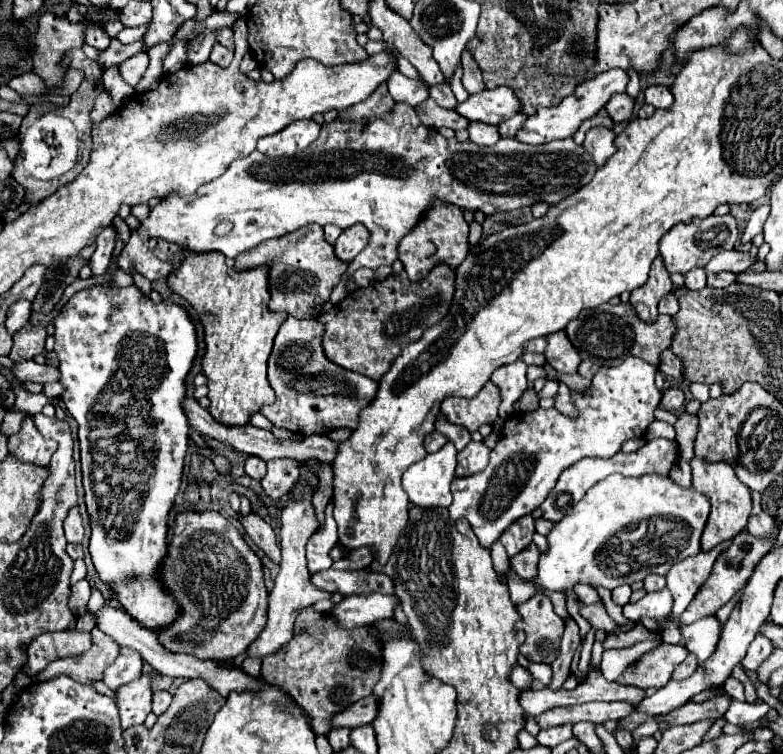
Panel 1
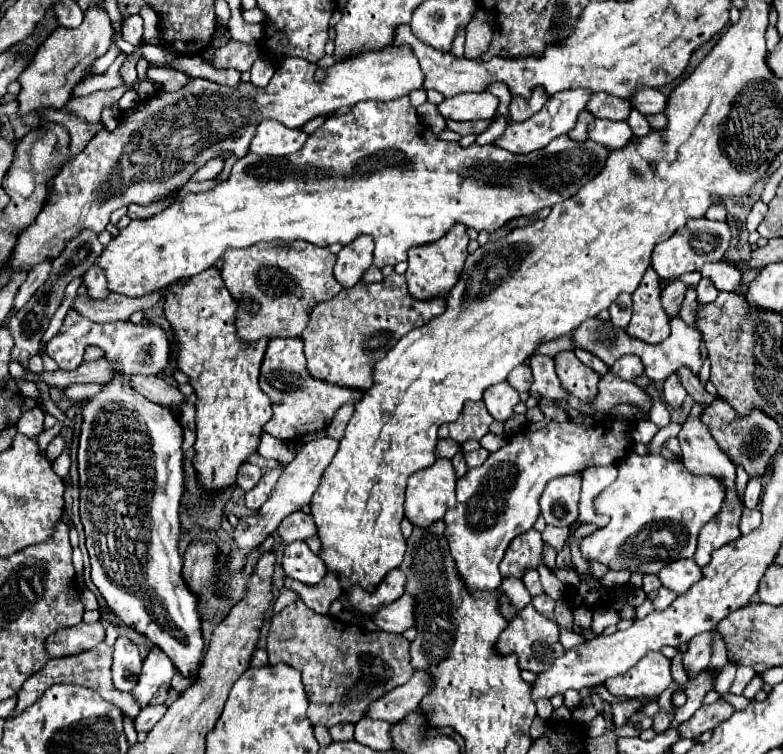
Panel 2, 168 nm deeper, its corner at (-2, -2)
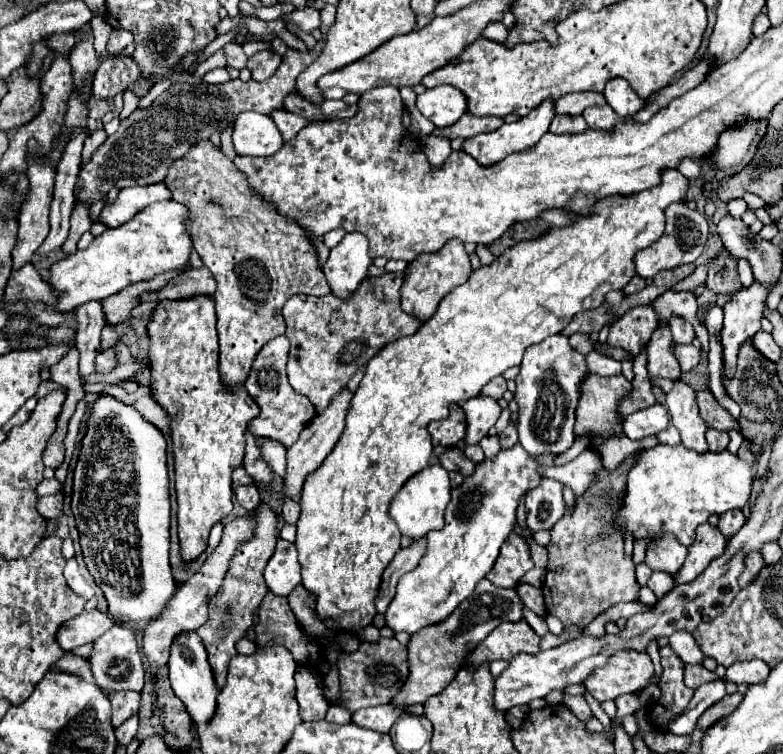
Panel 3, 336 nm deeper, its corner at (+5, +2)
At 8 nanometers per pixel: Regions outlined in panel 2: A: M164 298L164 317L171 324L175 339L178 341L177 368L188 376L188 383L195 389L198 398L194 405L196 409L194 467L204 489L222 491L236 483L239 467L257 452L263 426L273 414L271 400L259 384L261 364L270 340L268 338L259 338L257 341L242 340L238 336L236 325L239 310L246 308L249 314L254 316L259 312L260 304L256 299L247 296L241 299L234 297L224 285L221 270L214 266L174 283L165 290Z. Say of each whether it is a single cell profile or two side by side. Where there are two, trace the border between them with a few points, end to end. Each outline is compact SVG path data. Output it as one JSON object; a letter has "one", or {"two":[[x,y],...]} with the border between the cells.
{"A":"one"}

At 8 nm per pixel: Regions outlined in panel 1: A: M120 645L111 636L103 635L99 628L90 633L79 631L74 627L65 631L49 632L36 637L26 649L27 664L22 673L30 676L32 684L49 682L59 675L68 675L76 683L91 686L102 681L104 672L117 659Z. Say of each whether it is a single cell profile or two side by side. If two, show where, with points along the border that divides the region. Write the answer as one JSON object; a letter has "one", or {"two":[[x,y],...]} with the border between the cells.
{"A":{"two":[[90,632],[91,645],[87,650],[72,657],[56,658],[30,676]]}}

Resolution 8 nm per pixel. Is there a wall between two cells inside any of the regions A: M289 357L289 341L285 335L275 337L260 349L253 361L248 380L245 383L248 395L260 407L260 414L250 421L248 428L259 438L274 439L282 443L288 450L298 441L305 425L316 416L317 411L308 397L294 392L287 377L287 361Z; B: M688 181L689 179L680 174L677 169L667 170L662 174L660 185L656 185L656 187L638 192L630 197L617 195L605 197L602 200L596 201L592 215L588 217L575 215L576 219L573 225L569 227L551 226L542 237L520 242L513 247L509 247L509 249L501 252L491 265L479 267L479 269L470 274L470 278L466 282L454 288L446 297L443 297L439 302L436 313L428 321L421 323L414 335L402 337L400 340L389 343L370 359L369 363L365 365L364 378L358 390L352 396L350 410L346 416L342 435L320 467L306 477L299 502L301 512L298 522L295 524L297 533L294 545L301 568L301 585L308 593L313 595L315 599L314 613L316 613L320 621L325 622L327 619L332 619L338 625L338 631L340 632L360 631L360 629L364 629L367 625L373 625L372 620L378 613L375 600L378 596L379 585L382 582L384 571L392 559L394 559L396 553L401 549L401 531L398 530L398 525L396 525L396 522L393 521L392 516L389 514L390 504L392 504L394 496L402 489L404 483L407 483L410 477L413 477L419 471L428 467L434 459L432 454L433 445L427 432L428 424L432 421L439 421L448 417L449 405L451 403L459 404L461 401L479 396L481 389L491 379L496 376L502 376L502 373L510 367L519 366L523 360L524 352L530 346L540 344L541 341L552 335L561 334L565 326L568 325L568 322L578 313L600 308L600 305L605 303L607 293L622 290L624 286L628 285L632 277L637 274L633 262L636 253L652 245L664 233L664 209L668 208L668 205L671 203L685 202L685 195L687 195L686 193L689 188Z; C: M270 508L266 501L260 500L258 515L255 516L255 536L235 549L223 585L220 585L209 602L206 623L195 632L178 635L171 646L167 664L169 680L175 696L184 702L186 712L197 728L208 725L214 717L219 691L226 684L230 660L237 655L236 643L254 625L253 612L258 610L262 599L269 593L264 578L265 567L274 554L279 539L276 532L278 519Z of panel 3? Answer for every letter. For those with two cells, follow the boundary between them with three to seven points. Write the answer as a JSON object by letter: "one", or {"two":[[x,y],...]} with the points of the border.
{"A":"one","B":"one","C":{"two":[[195,631],[207,654],[207,661],[213,672],[215,683],[220,689]]}}

